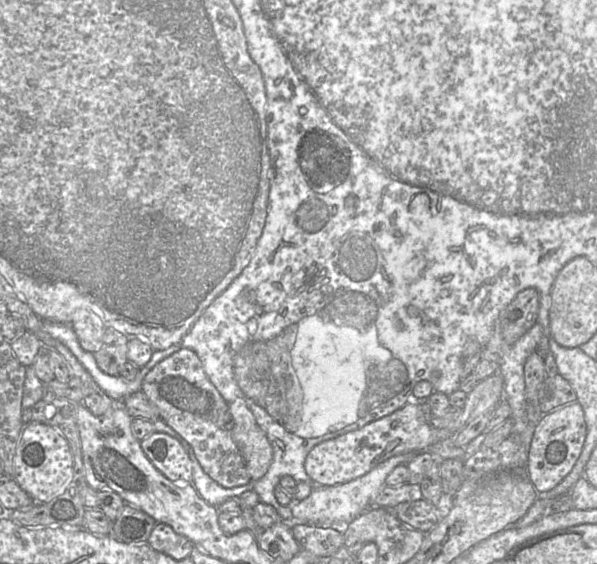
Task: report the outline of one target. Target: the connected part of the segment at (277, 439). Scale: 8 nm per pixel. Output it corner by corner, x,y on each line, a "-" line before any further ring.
247,398
246,404
249,409
252,409
257,423
265,432
269,442
273,442
275,444
274,462
271,463
267,473
262,478
255,481
253,491
258,494
260,502
273,506
278,512
278,514
283,518
284,522
293,523
294,517
292,515
292,510
290,506
281,505
277,501
274,494
275,488
279,485
280,479
283,476
291,476
297,481
297,483
306,482
313,486
316,485
314,482
312,482
312,479
309,477
305,470
304,464
308,453
317,444
329,439
336,438
353,430
344,432
344,429
340,429
315,438
303,438
288,431
284,426
282,426
278,421
276,421
264,408
254,402
252,399

